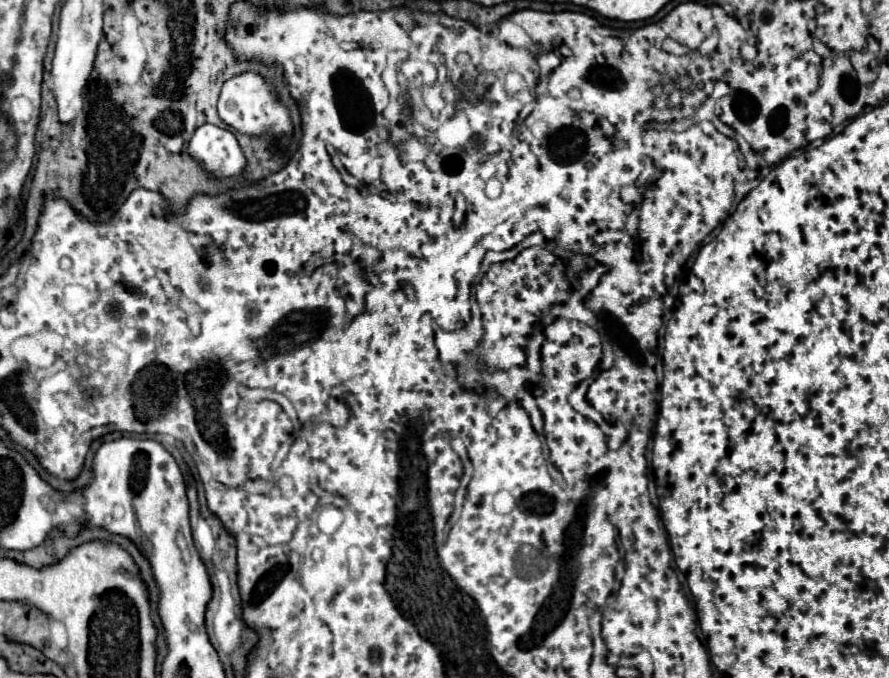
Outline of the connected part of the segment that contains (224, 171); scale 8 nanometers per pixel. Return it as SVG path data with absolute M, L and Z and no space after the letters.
M202 124L196 128L188 144L188 154L212 178L242 176L246 168L246 158L236 136L214 124Z

